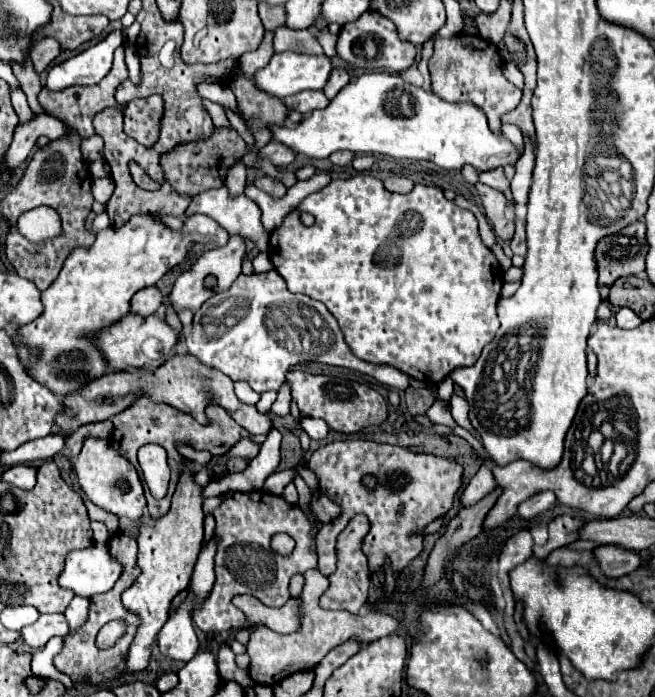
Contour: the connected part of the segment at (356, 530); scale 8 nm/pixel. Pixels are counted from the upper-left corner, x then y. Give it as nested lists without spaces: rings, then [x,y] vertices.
[[[360,514],[350,520],[347,527],[339,534],[336,544],[337,550],[337,568],[330,580],[330,588],[322,594],[320,606],[328,610],[346,610],[350,614],[356,614],[364,604],[368,596],[368,560],[360,548],[359,541],[363,541],[370,529],[370,520]]]

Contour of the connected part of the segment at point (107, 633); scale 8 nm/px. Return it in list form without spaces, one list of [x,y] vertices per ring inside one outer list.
[[[110,622],[104,630],[100,630],[100,638],[96,638],[96,642],[100,642],[100,646],[112,646],[112,642],[120,636],[120,630],[124,630],[122,622]]]

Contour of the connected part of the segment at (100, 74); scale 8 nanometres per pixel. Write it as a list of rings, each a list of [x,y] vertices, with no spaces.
[[[122,30],[110,32],[98,44],[86,48],[84,52],[68,58],[62,64],[56,64],[48,74],[50,90],[64,90],[72,84],[96,84],[100,82],[112,68],[114,50],[122,44]]]

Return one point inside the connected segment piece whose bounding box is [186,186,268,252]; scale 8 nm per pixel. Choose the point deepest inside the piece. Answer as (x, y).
(236, 214)

